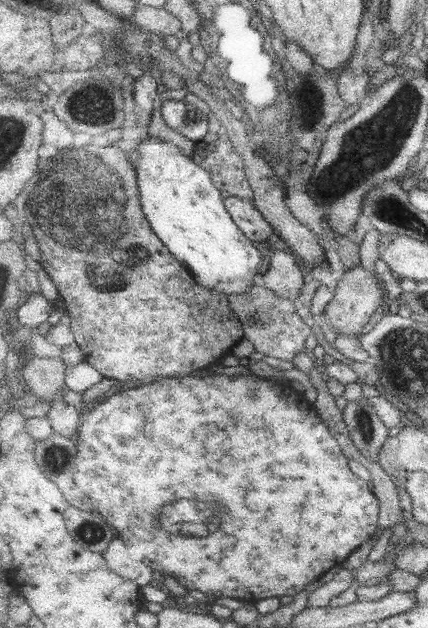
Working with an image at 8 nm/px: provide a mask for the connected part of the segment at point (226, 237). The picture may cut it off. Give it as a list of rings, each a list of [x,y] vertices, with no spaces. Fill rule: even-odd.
[[[142,70],[140,76],[136,76],[134,84],[136,88],[133,92],[132,111],[137,116],[135,126],[139,130],[145,130],[146,135],[142,138],[134,155],[137,155],[135,165],[138,171],[142,207],[147,219],[170,252],[174,253],[175,257],[187,266],[187,270],[193,272],[193,276],[195,279],[199,279],[201,285],[211,287],[213,292],[225,292],[227,295],[249,292],[253,285],[253,277],[258,274],[257,271],[263,263],[261,251],[253,245],[253,240],[247,237],[233,220],[225,205],[225,195],[215,186],[211,172],[200,166],[193,157],[185,156],[179,146],[167,142],[165,138],[159,138],[159,136],[153,138],[148,133],[146,129],[154,114],[155,100],[159,97],[159,89],[157,89],[159,83],[147,71]]]

